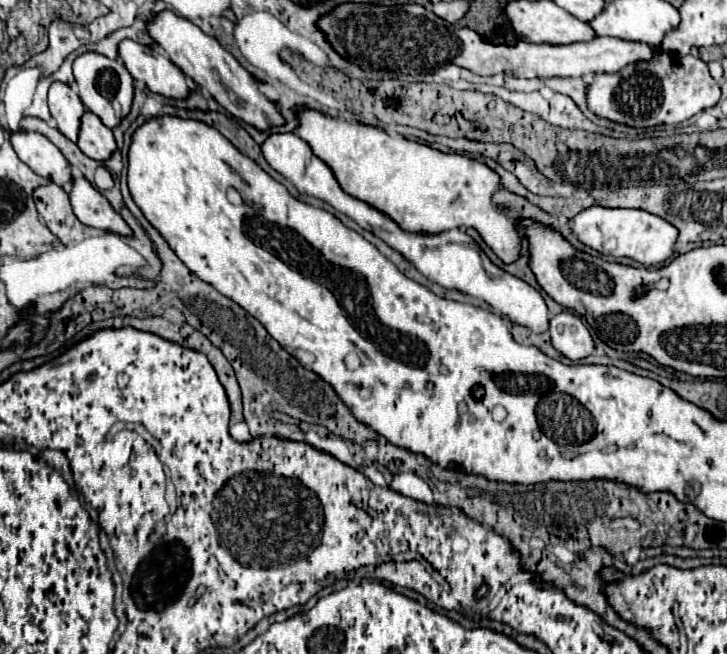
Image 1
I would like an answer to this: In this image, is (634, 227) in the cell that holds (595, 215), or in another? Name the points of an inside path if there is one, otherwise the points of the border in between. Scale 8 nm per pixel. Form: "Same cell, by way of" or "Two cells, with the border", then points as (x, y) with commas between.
Same cell, by way of (616, 217)

